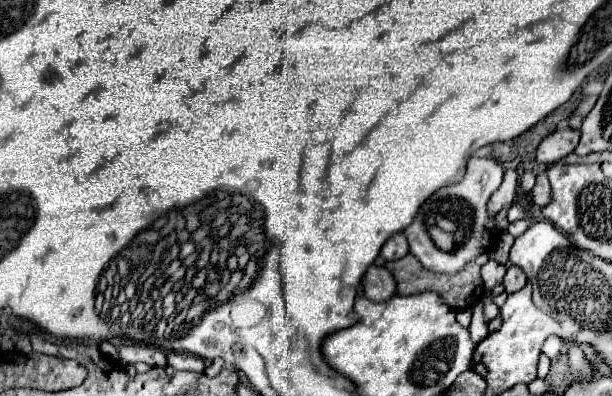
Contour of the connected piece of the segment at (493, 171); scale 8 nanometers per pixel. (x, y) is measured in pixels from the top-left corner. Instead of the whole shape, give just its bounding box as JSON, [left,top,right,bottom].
[405,158,505,274]

